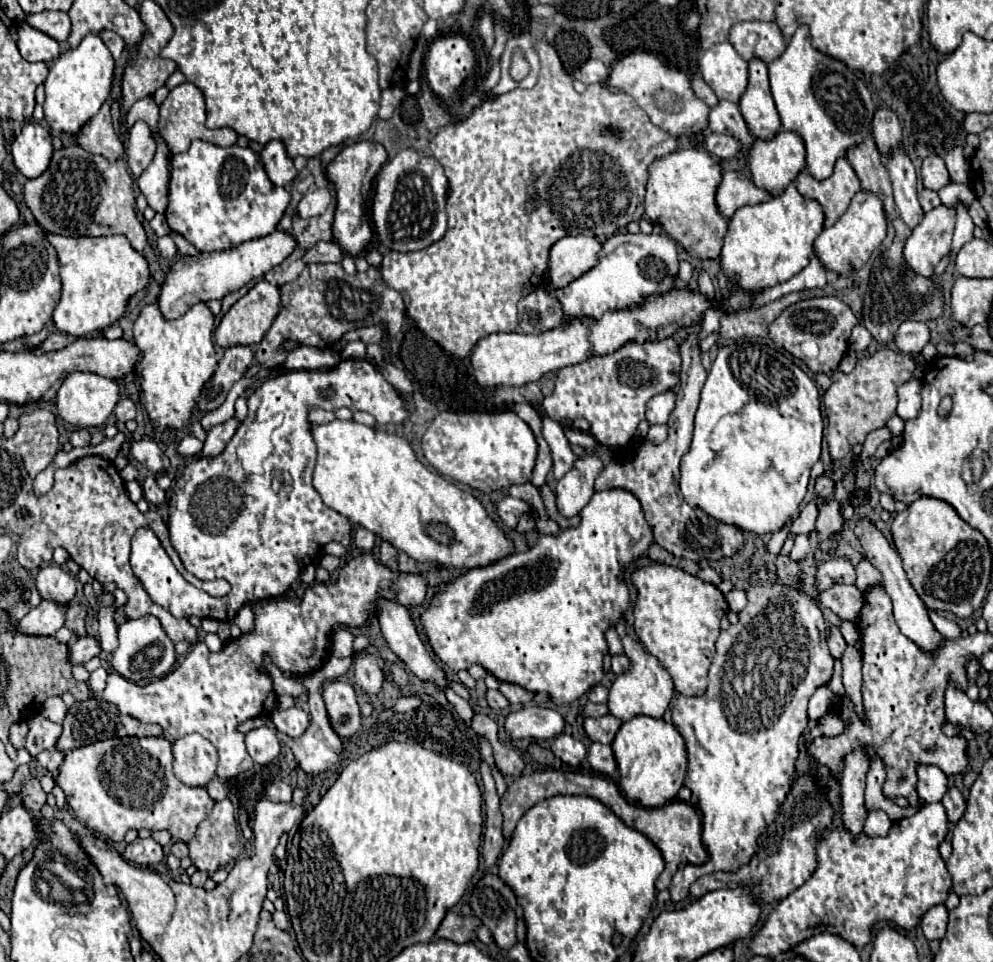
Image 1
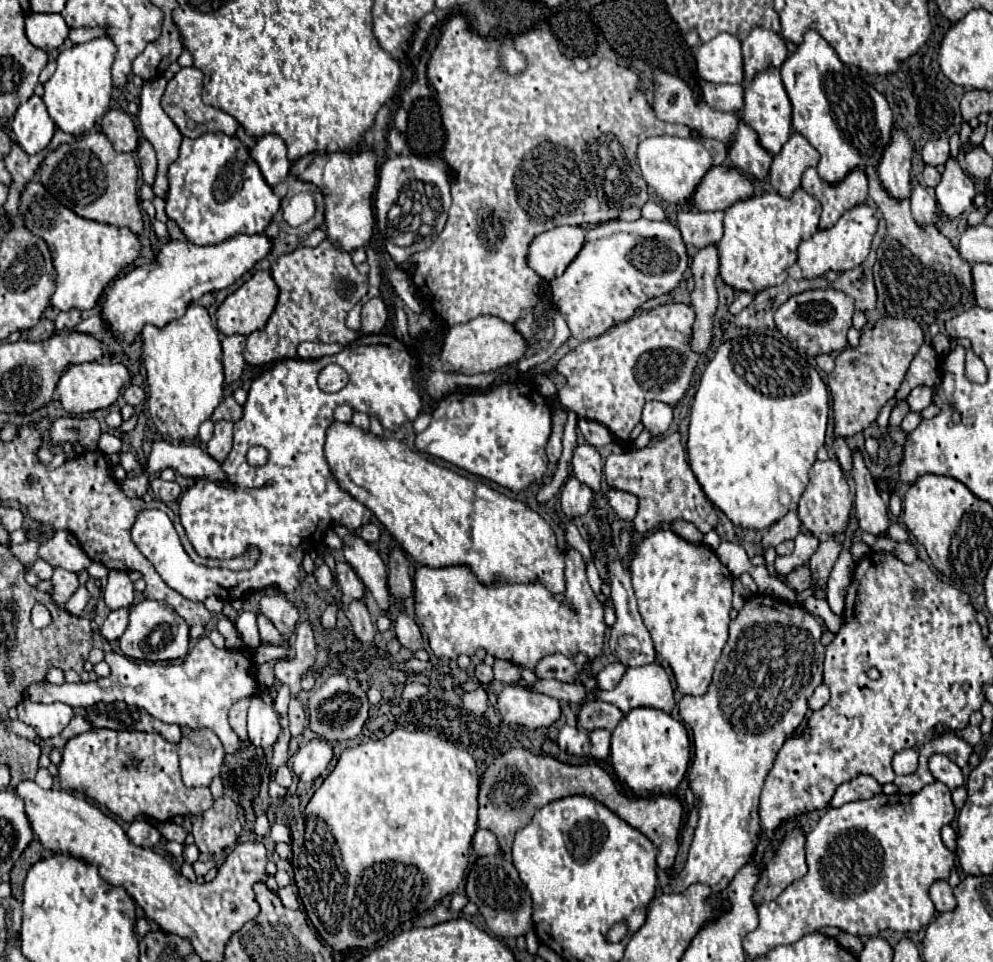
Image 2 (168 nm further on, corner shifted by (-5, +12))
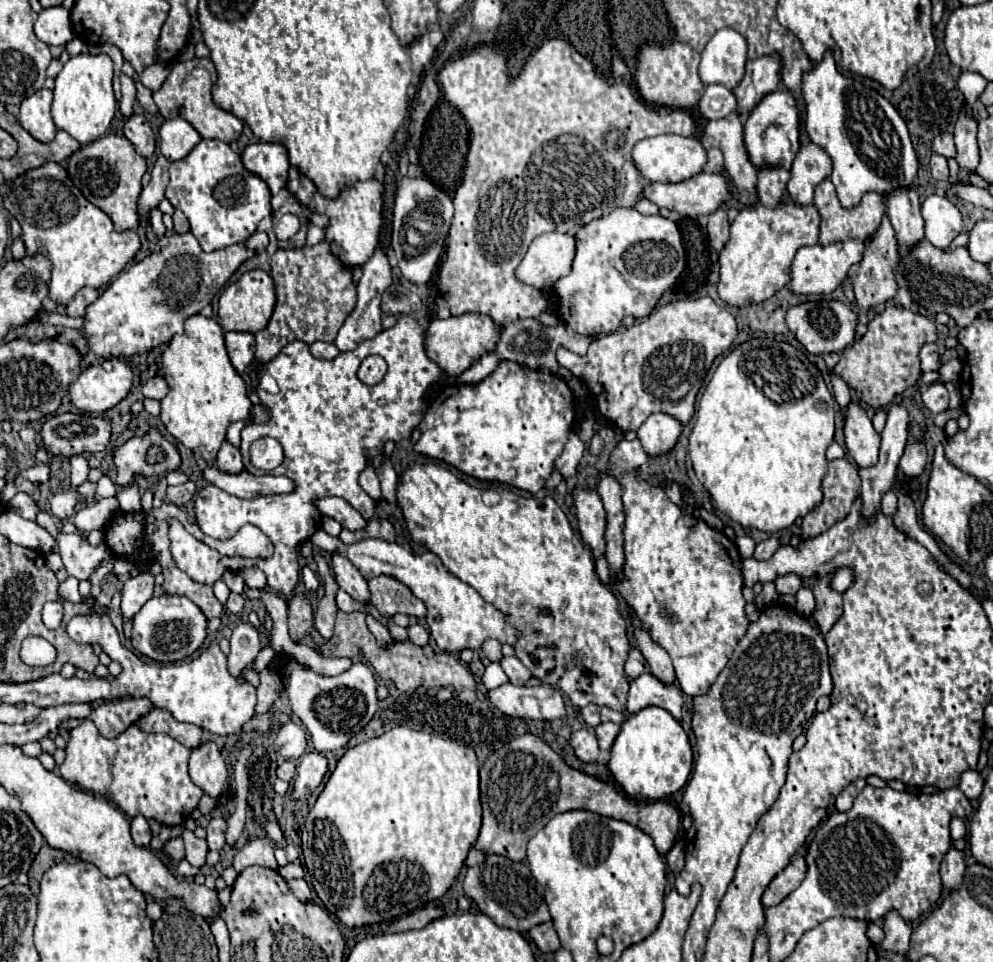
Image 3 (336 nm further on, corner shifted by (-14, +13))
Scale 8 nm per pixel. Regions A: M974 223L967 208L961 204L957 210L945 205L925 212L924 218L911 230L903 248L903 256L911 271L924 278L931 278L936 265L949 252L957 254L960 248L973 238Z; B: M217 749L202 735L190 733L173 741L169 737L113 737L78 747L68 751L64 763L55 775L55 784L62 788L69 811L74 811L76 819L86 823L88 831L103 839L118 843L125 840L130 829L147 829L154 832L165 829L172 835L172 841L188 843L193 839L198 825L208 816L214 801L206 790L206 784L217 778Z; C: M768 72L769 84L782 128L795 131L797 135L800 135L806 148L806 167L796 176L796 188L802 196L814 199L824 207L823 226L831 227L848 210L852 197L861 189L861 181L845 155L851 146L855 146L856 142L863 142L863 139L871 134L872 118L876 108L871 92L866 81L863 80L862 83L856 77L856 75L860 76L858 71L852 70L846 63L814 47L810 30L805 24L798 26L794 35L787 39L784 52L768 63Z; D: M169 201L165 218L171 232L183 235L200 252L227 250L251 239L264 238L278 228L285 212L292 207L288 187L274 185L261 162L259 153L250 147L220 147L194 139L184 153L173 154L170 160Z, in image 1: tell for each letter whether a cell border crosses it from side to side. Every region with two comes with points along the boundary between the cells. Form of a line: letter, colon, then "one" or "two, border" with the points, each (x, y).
A: two, border (957, 210), (953, 231), (950, 251)
B: two, border (172, 741), (172, 769), (175, 776), (185, 784), (202, 786), (204, 788)
C: two, border (844, 156), (840, 156), (834, 162), (831, 173), (825, 178), (817, 179), (805, 170)
D: one

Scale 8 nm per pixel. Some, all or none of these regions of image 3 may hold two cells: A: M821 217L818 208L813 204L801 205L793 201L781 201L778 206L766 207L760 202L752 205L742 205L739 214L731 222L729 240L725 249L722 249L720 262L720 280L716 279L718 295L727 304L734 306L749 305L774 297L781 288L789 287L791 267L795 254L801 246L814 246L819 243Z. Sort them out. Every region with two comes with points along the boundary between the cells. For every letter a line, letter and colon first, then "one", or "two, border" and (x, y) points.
A: one

